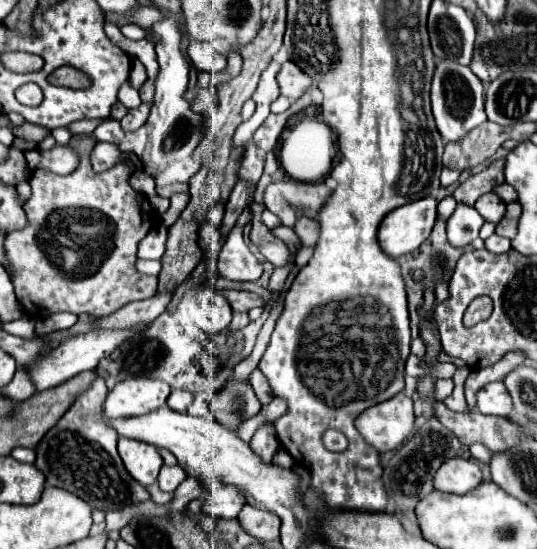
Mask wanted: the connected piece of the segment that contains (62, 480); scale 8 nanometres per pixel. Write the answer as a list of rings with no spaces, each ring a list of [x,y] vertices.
[[[101,377],[93,381],[93,385],[73,403],[73,407],[57,421],[53,429],[45,433],[45,437],[35,447],[37,461],[35,467],[43,471],[47,483],[53,487],[61,487],[79,499],[87,501],[93,509],[115,511],[127,505],[143,503],[151,499],[149,491],[137,483],[123,467],[123,461],[117,453],[117,431],[107,427],[103,419],[99,419],[103,401],[107,397],[107,387]]]

